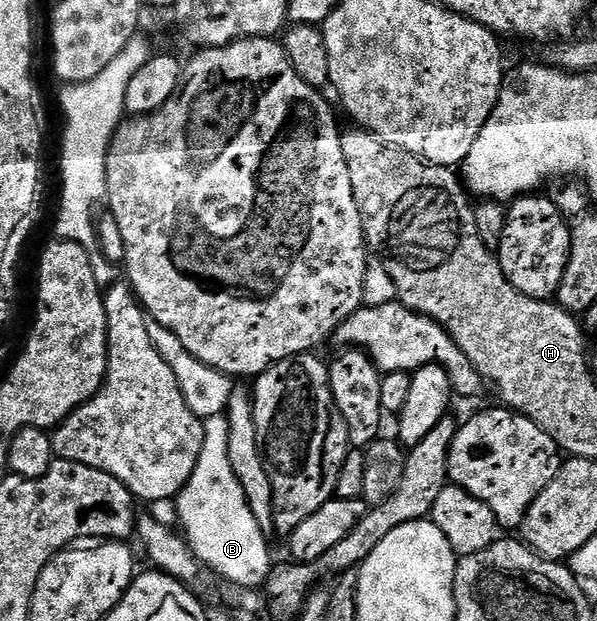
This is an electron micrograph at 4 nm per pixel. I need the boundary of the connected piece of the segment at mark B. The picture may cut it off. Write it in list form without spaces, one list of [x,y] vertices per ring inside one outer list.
[[[225,415],[204,418],[199,459],[191,479],[187,479],[181,490],[185,492],[185,501],[175,501],[175,511],[189,548],[201,564],[210,574],[217,576],[218,573],[223,580],[230,581],[230,586],[243,589],[264,586],[271,572],[269,541],[257,525],[251,507],[241,509],[241,501],[193,501],[193,497],[217,497],[217,493],[221,493],[221,497],[225,497],[225,493],[237,493],[237,497],[244,495],[228,459],[228,419]]]

